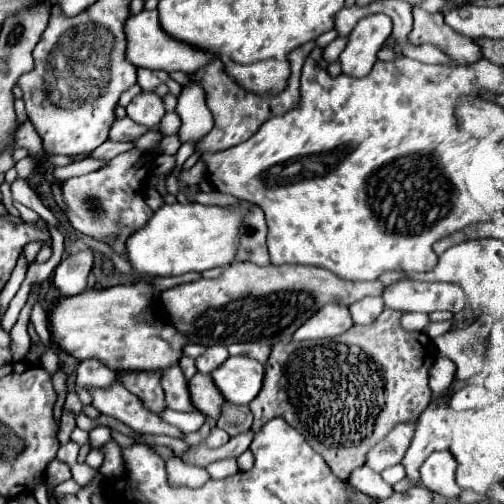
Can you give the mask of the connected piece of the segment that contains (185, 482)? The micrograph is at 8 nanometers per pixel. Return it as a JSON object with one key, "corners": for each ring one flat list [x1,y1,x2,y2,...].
{"corners":[[179,457,167,461,167,479,175,487,191,487,197,489,209,481,209,473,199,467,191,467,183,463]]}

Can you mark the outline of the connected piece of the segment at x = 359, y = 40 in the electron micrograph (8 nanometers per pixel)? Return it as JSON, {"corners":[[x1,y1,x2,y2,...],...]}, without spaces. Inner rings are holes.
{"corners":[[373,13,363,17,349,35,347,49,341,53,339,61,345,75,365,77,377,61,377,51,385,45,393,29,393,23,383,13]]}

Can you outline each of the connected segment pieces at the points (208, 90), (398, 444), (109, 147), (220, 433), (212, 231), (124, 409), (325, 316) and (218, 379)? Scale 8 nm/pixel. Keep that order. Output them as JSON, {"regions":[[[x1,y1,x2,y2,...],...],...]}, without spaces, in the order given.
{"regions":[[[315,41,305,43,301,47,297,47,295,51,289,53,289,61,291,61,291,77,289,77,289,85,283,93,279,95,255,95,255,93,247,93,245,89,241,89,225,71,223,71,223,63,221,61,209,61,205,67,201,67,199,71,195,71,193,75,189,75,189,83,197,83,199,87,203,87,205,91,205,101,209,111,213,113,213,129,209,131,209,135,205,139,201,139,195,145,197,153,203,151,221,151,221,149,229,149,233,145,239,145,243,141,247,141,261,123,265,123,271,117,277,115,285,115,289,109,295,109,299,105,299,77,301,77,301,67,307,59,307,55,315,49]],[[399,423,385,439,381,439,367,453,367,465,377,473,381,473,383,469,387,469,391,465,397,465,403,459,407,447,411,445,415,425,417,423]],[[105,141,105,143,101,143,101,147,97,147,97,149,93,149,87,157,91,157,91,159,113,159,115,155,119,155,119,153,123,153,123,151,129,151,133,147,133,143,115,143,115,141]],[[213,427,211,433,209,433,209,437,205,439,205,443,207,443,207,447,221,447,223,443,227,443,227,439,229,439,229,435,223,429]],[[241,201,237,205,201,205,201,203,173,203,163,205,147,225,135,231,127,241,127,261,139,273,151,275,183,275,189,271,205,271,215,267,227,267,235,261,239,249,239,229,253,203]],[[115,381,107,389,89,389,91,405,99,409,103,415,115,417,129,425,137,433,151,433,151,435,169,435,181,437,183,433,171,425,167,425,159,415,147,411,143,403,129,393,119,381]],[[329,303,327,307,321,307,305,325,301,325,293,334,292,341,323,341,327,337,341,335,353,325,353,319,349,315,349,309,339,303]],[[229,357,217,371,211,373,215,385,229,403,251,403,263,385,265,365,249,357]]]}

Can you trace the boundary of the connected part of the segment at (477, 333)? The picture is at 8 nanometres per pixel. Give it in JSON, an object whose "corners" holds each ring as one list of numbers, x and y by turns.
{"corners":[[483,313,473,325,465,329,449,331,435,339,439,357,447,357,453,363,457,363,457,375,455,375,457,381,469,379,485,365,487,337,491,325,493,325,493,317]]}

